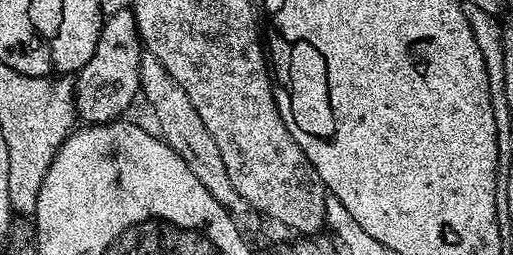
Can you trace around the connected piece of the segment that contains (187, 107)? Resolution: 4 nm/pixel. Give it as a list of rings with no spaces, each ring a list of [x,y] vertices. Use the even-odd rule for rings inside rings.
[[[143,52],[140,59],[140,93],[150,104],[150,109],[154,112],[154,121],[158,124],[157,132],[163,141],[170,145],[188,163],[188,171],[204,183],[204,187],[235,218],[242,219],[245,213],[251,212],[248,202],[236,191],[232,185],[232,179],[228,177],[228,167],[224,167],[224,155],[220,155],[220,147],[216,147],[216,139],[212,139],[212,134],[208,132],[208,127],[204,127],[204,119],[200,119],[200,114],[196,112],[196,107],[192,107],[192,99],[184,95],[184,87],[168,75],[164,68],[164,63],[156,59],[156,55]]]

